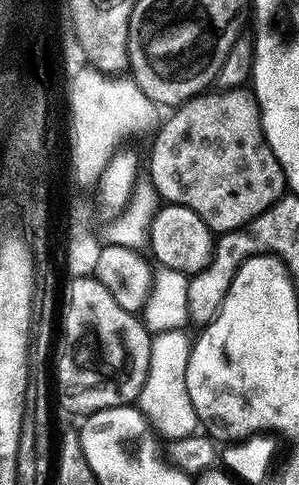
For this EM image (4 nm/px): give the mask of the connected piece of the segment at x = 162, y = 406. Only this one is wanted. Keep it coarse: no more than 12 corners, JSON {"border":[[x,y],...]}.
{"border":[[187,329],[151,335],[139,410],[165,439],[198,430]]}

